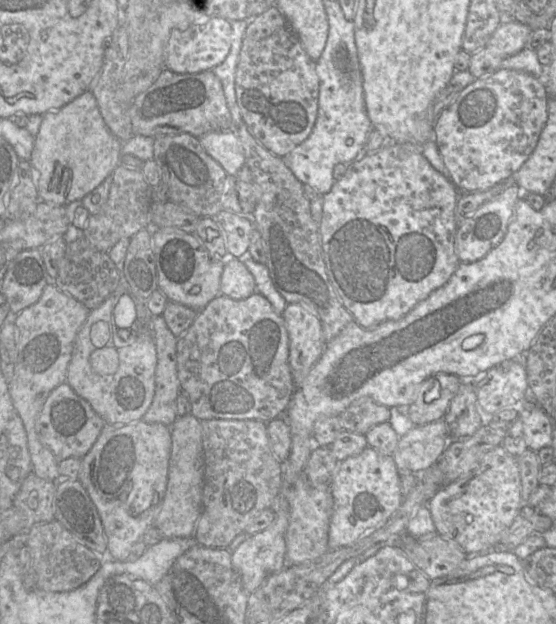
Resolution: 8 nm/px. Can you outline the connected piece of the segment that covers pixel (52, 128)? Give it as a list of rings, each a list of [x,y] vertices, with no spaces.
[[[90,90],[59,110],[45,113],[29,160],[36,175],[40,201],[54,206],[81,201],[119,165],[121,145],[104,122]]]

